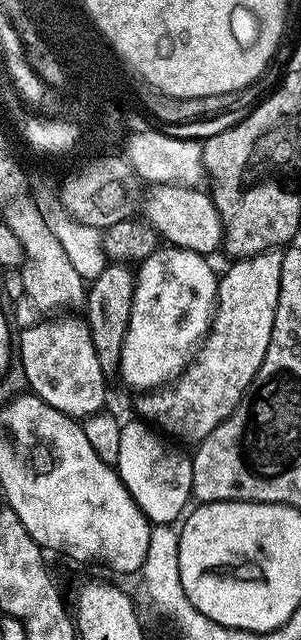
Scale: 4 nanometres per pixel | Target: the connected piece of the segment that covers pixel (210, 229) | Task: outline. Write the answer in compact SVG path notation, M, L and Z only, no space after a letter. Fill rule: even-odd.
M155 184L146 196L144 219L167 245L203 254L222 248L222 223L213 199L198 186Z

